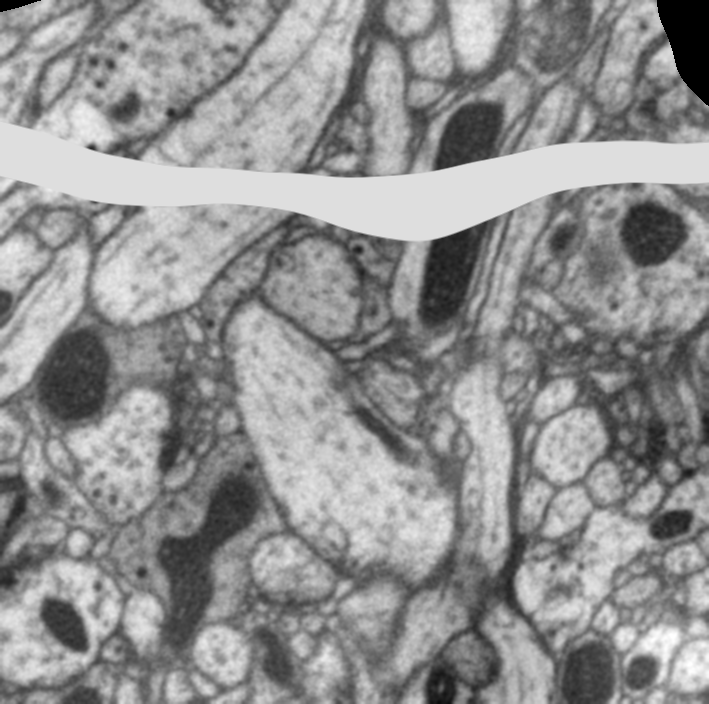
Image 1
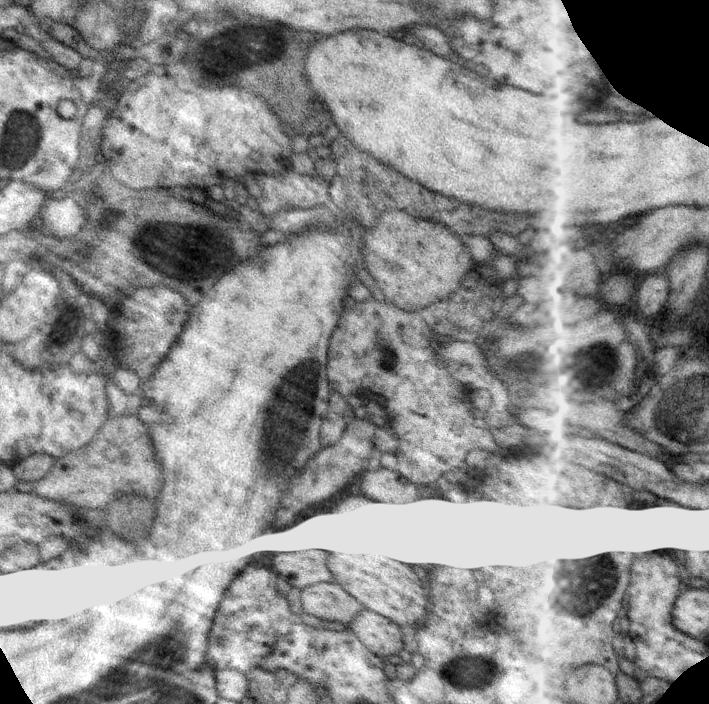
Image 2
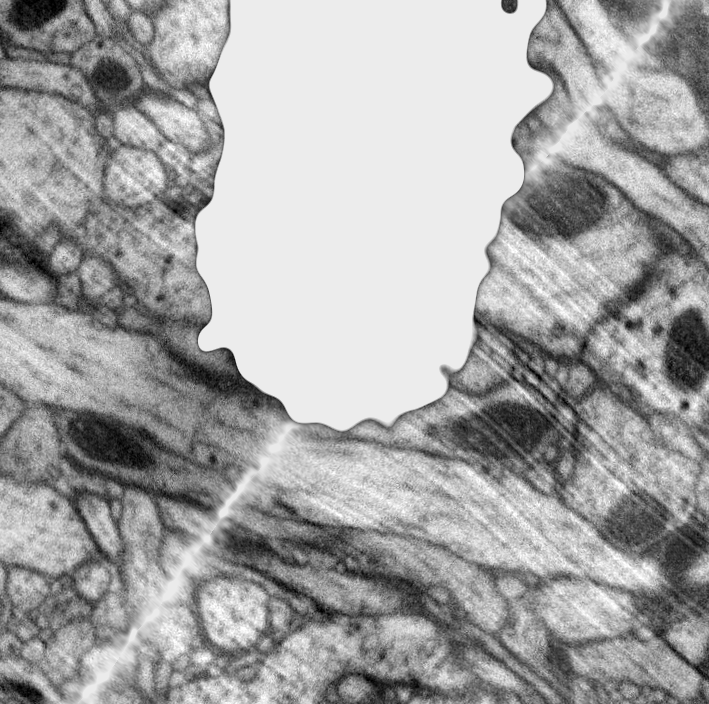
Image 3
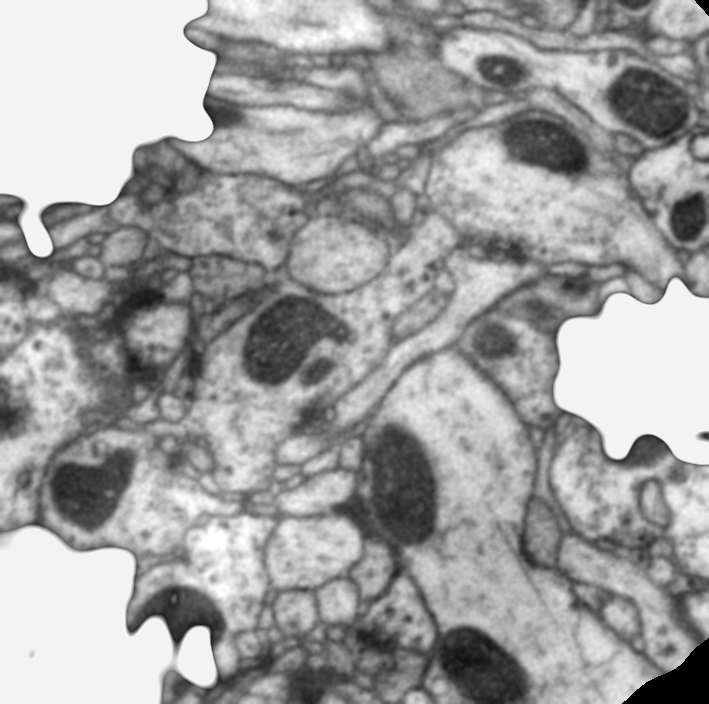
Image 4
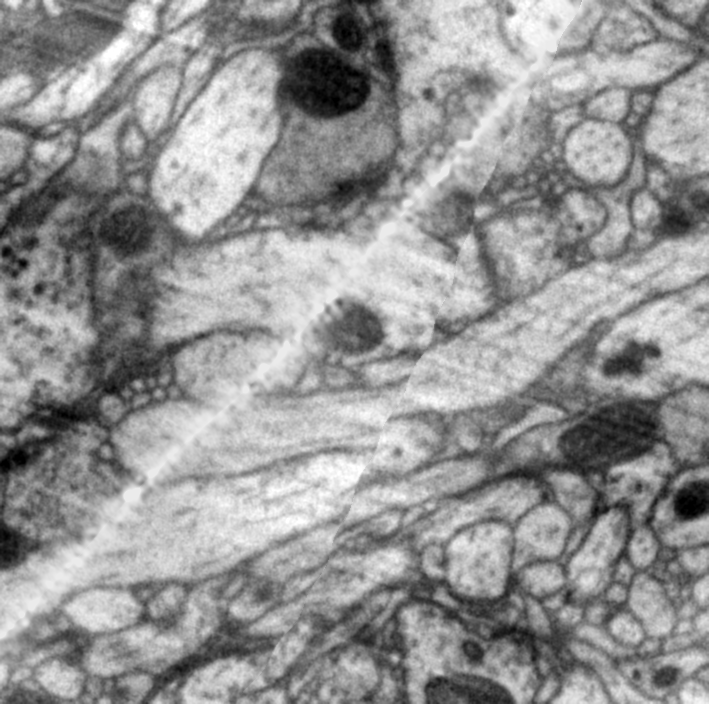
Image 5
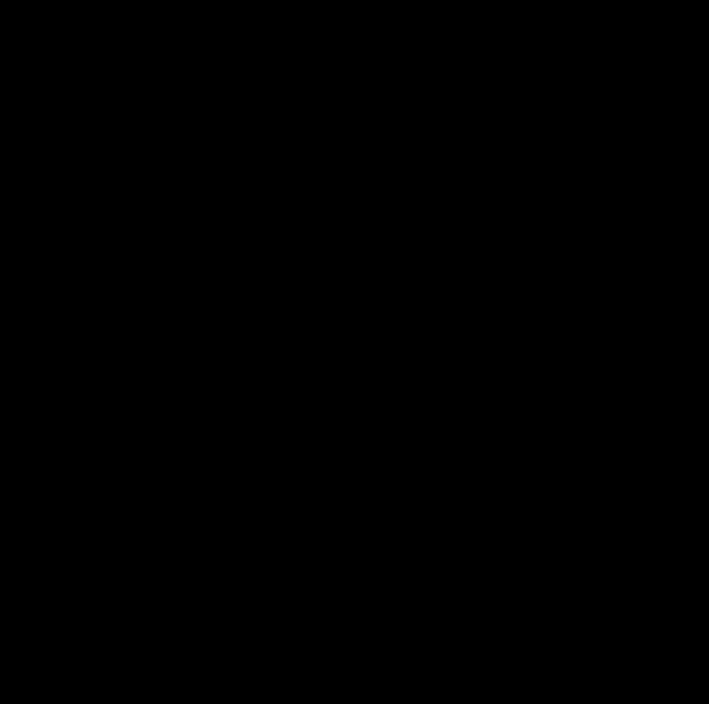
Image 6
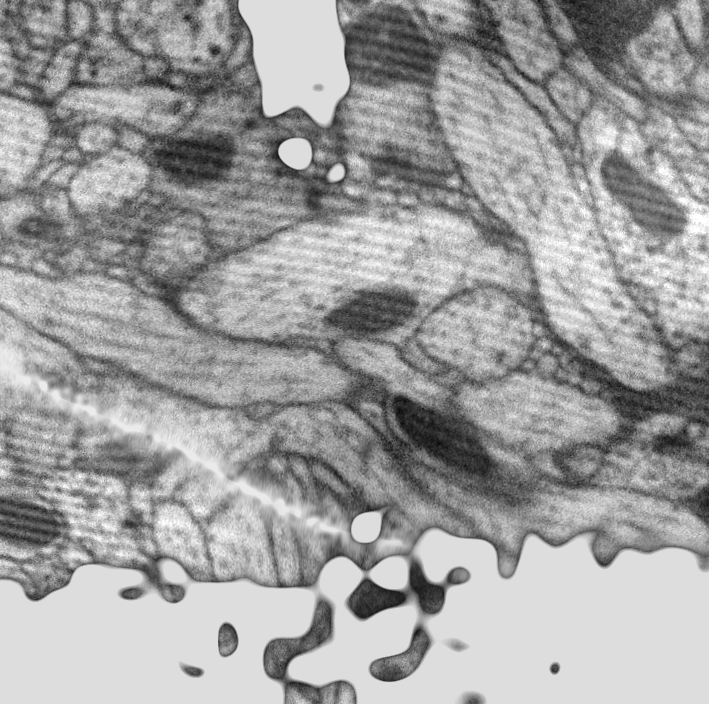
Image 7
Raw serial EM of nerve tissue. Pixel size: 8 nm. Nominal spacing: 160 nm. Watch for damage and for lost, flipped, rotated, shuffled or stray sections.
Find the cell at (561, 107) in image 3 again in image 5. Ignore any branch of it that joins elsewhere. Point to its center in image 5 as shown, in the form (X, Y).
(155, 97)

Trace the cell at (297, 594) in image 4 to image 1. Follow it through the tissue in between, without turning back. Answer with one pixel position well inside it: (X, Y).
(605, 483)

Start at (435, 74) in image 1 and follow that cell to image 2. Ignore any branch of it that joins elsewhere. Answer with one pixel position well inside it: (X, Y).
(654, 292)

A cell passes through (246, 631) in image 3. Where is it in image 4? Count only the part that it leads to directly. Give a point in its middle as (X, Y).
(306, 553)

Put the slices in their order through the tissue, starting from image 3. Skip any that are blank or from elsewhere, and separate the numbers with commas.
3, 5, 7, 1, 2, 4

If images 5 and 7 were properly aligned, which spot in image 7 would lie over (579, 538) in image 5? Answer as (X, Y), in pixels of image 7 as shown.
(147, 552)

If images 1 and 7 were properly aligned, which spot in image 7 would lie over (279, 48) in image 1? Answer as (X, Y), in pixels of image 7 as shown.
(661, 330)

